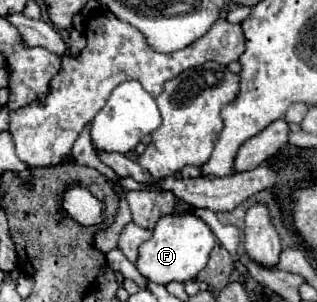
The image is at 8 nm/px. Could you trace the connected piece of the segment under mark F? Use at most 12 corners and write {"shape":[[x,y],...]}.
{"shape":[[192,214],[158,220],[140,244],[146,280],[194,280],[214,234]]}

